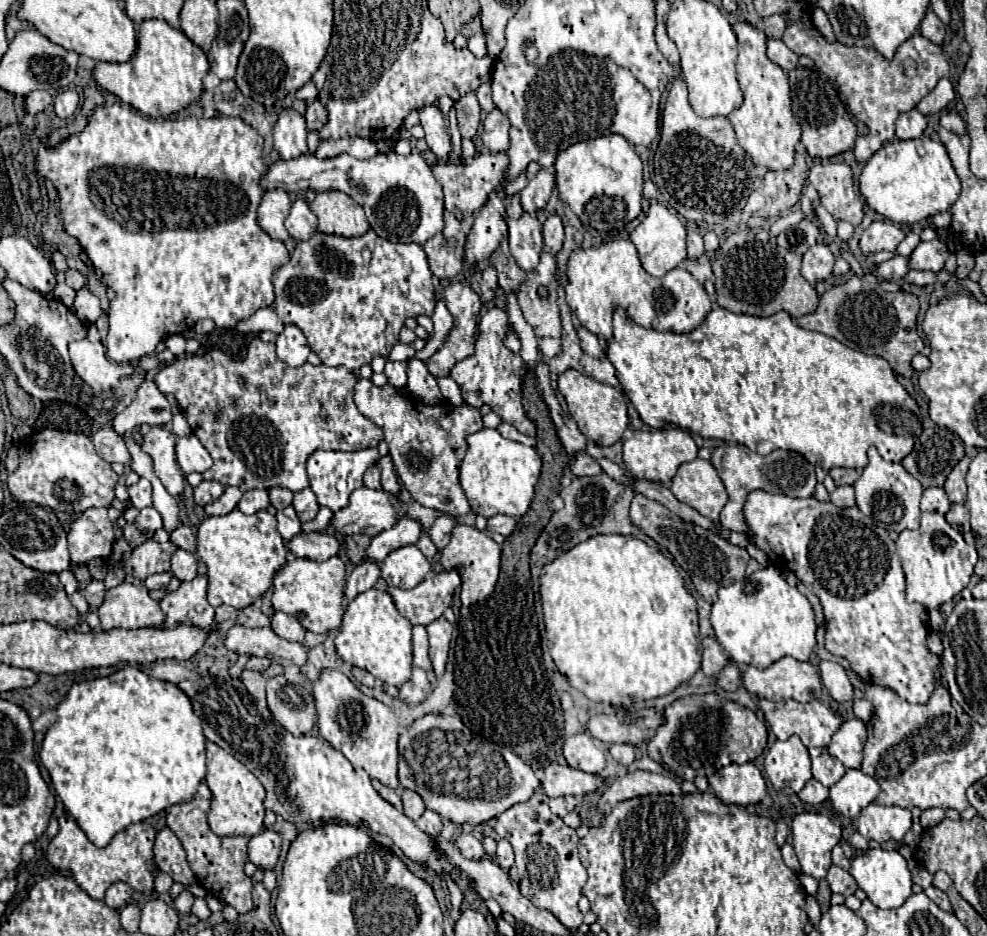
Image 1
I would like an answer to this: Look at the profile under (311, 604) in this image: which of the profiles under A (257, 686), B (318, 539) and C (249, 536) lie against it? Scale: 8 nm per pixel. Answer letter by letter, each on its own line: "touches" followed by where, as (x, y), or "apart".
A: apart
B: touches (317, 560)
C: touches (275, 573)

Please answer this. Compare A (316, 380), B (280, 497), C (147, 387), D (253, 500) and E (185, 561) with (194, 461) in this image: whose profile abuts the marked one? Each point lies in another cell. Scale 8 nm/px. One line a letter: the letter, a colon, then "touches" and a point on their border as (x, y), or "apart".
A: touches (206, 449)
B: apart
C: apart
D: apart
E: apart

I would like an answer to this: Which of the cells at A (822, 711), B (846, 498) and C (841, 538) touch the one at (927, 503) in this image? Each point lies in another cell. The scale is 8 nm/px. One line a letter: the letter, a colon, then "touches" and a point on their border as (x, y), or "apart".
A: apart
B: apart
C: apart

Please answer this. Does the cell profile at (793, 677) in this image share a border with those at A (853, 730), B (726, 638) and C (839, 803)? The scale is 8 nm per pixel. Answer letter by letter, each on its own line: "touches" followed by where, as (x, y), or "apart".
A: apart
B: touches (775, 662)
C: apart

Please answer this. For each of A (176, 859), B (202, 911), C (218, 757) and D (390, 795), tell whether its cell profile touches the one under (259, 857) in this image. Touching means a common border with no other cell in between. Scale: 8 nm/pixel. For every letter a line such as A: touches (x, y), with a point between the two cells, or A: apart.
A: apart
B: apart
C: touches (258, 832)
D: apart

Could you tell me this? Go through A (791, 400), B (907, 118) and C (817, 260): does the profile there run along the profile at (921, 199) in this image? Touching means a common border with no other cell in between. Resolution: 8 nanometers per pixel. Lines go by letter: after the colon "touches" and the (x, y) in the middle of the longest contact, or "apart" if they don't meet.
A: apart
B: touches (909, 139)
C: apart

